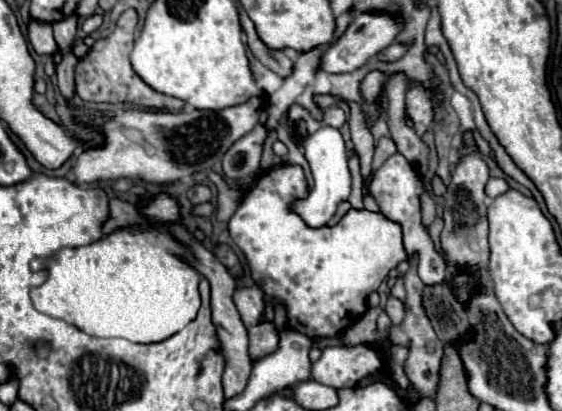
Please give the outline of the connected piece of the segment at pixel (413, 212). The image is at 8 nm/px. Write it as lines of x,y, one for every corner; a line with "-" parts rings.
396,152
378,170
374,170
368,192
376,200
380,212
388,220
402,226
402,242
404,242
404,250
408,254
408,262
412,260
414,254
418,256
418,276
420,276
422,284
426,284
426,286
442,284
448,276
448,264
446,264
444,256
436,250
428,228
422,224
420,196
424,192
424,182
422,182
422,176
418,174
418,168
412,162
408,162
400,152

